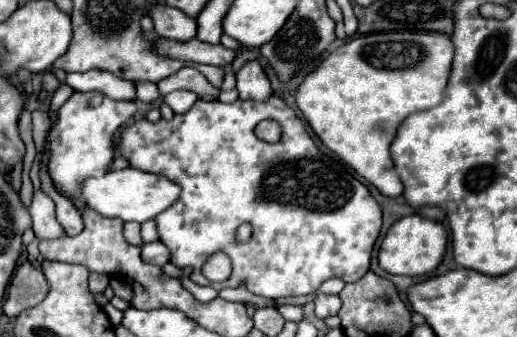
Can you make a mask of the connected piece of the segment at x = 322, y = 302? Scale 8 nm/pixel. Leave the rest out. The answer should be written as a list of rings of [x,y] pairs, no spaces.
[[[319,293],[315,297],[315,315],[319,319],[327,317],[327,315],[337,315],[341,309],[341,299],[337,295],[323,295]]]

